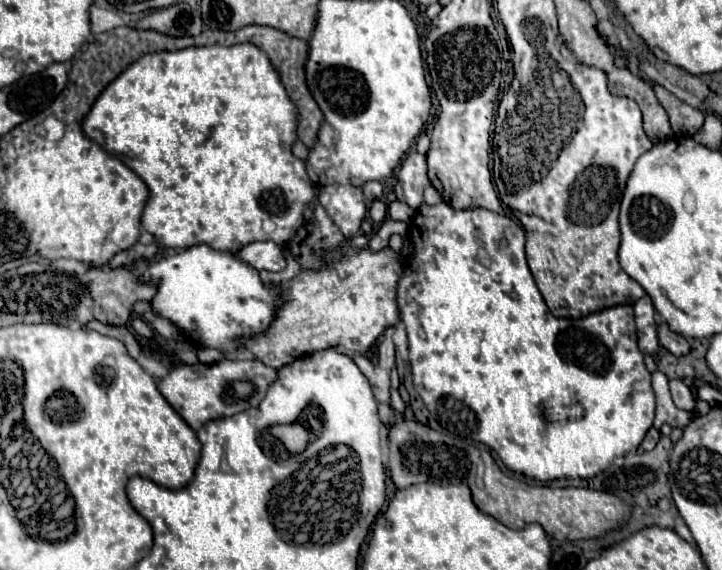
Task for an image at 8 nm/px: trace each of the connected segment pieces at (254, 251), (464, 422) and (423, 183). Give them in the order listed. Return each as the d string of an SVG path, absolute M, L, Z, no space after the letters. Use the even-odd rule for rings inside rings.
M267 240L267 242L255 242L239 250L239 256L247 260L255 270L269 270L269 272L281 272L285 268L285 256L281 252L281 246Z
M441 202L437 206L423 204L409 228L409 236L415 244L415 258L407 264L407 276L403 272L399 282L399 308L401 308L401 320L407 326L407 338L409 338L409 362L413 372L413 384L421 400L425 402L431 416L451 434L469 436L475 442L481 442L489 448L493 448L503 464L517 474L523 474L533 480L555 480L555 478L593 478L599 472L607 470L617 456L625 456L631 450L637 450L637 446L643 442L647 430L653 426L655 416L655 394L651 388L651 374L647 372L643 364L643 354L637 346L637 330L633 324L633 308L631 306L613 306L595 314L589 314L581 320L567 320L567 318L555 318L525 260L525 230L511 220L505 214L495 214L491 210L483 208L469 208L469 210L455 210L449 204ZM543 406L547 406L551 412L545 414Z
M411 150L397 172L397 186L395 186L397 200L417 210L423 204L423 190L427 186L429 178L425 156L419 156L415 150Z

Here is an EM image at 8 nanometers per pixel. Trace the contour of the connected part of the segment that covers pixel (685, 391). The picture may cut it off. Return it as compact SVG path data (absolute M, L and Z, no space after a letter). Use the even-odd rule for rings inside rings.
M671 380L669 388L671 388L671 396L673 396L673 402L677 408L687 410L687 412L691 412L695 408L695 396L683 380Z

